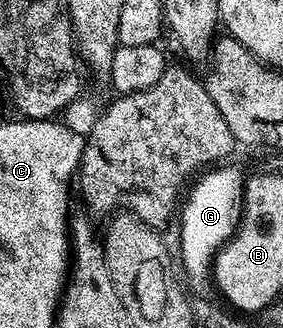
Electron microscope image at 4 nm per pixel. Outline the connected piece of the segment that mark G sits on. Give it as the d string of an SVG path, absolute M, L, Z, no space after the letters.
M223 164L206 171L192 190L181 218L181 262L185 272L186 287L199 301L214 303L218 291L214 283L214 258L228 240L233 237L242 217L243 194L247 171L244 165Z

